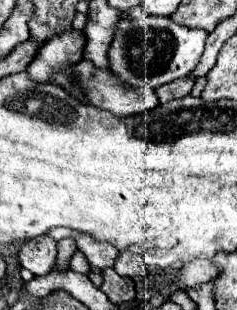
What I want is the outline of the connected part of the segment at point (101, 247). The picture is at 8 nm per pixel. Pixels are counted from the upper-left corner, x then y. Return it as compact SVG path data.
M76 232L76 234L72 234L72 236L76 236L76 244L78 244L78 248L86 254L86 258L88 258L88 262L92 264L92 266L96 266L96 268L108 268L108 266L112 266L114 264L114 260L118 258L118 254L120 254L120 250L116 248L116 246L112 246L112 244L108 244L108 242L90 242L90 236L88 234L82 234L82 232Z

